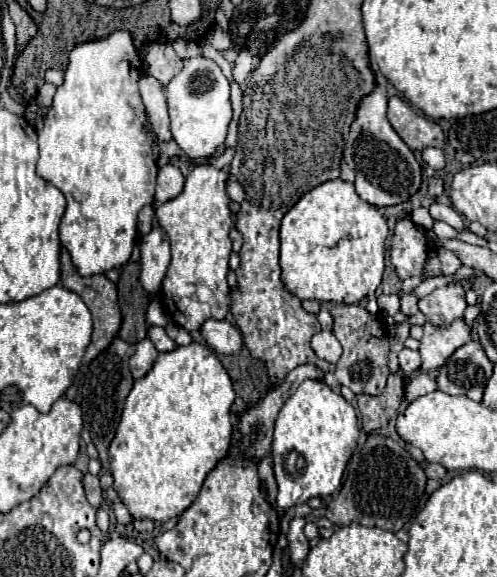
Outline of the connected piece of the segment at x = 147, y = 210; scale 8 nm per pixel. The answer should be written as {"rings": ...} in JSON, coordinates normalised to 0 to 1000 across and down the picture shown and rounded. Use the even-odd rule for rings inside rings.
{"rings":[[[292,355],[280,366],[280,383],[276,383],[276,397],[284,407],[296,407],[308,393],[308,376],[312,376],[312,359],[308,355]]]}

